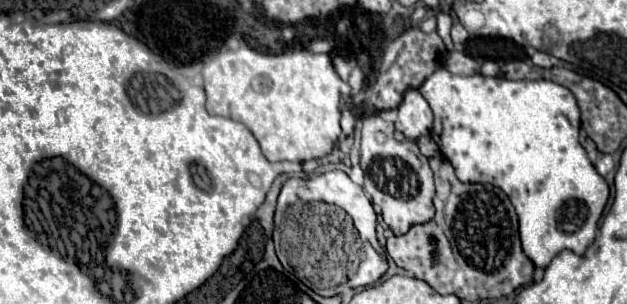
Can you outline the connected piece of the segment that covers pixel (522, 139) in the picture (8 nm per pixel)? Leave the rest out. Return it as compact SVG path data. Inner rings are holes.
M441 67L425 79L419 93L427 99L435 113L431 137L439 145L441 155L453 165L457 179L461 183L489 183L505 191L511 199L519 217L523 251L535 267L547 267L563 249L583 255L595 239L597 223L609 199L609 187L595 171L585 149L579 145L577 137L581 129L581 113L575 95L567 87L545 79L511 81L483 75L463 77Z

